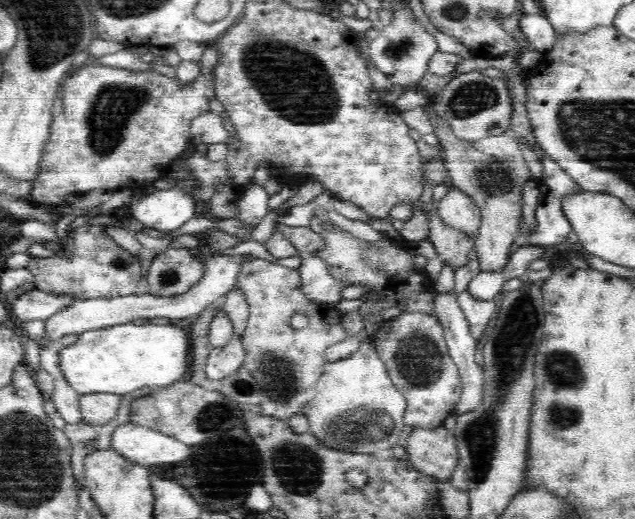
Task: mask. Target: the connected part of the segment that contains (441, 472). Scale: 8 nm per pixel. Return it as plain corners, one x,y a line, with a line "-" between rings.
444,426
411,428
407,431
404,445
414,468
435,477
437,482
449,481
460,463
455,435

